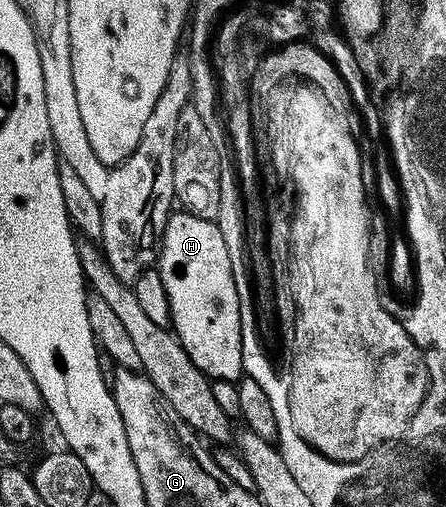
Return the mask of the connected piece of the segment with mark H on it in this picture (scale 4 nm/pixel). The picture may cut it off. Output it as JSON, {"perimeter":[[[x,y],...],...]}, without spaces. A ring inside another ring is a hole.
{"perimeter":[[[174,211],[170,213],[167,223],[165,224],[165,234],[159,238],[159,272],[163,279],[163,287],[167,287],[167,299],[171,307],[171,322],[172,332],[180,341],[187,355],[191,359],[191,363],[209,379],[219,379],[236,382],[242,376],[241,368],[241,316],[239,315],[239,295],[235,291],[235,279],[231,275],[231,259],[227,255],[227,243],[223,243],[223,235],[219,231],[216,221],[208,221],[199,215],[188,211]]]}

